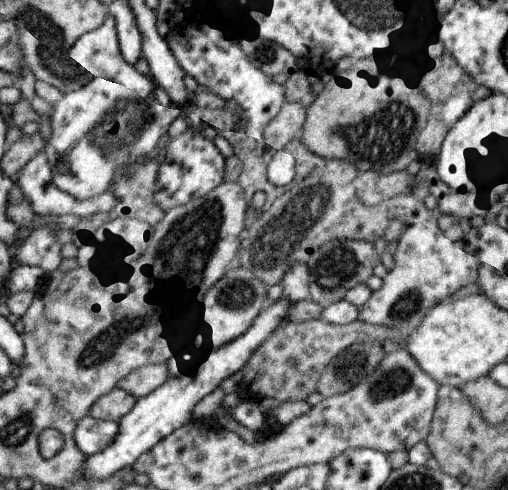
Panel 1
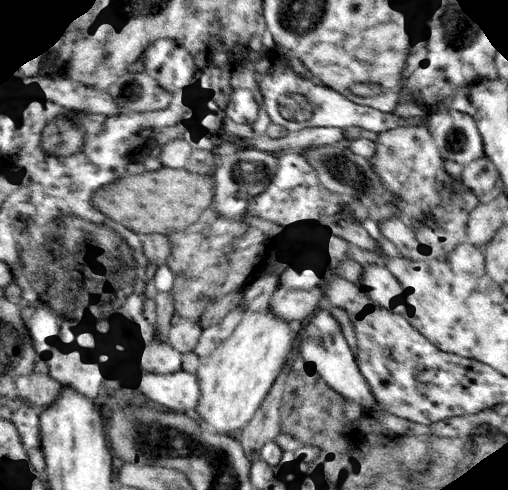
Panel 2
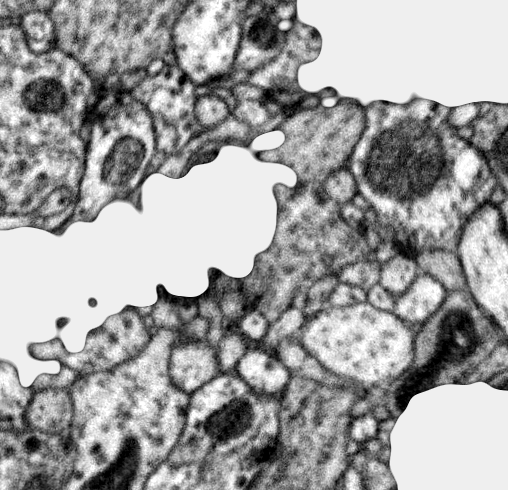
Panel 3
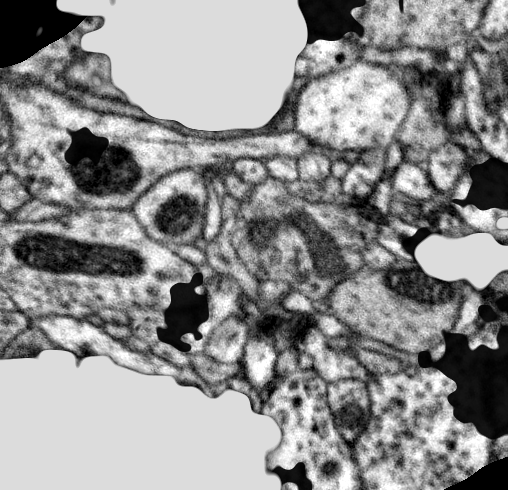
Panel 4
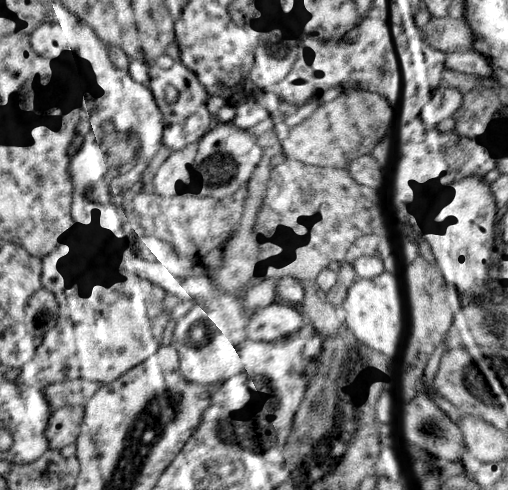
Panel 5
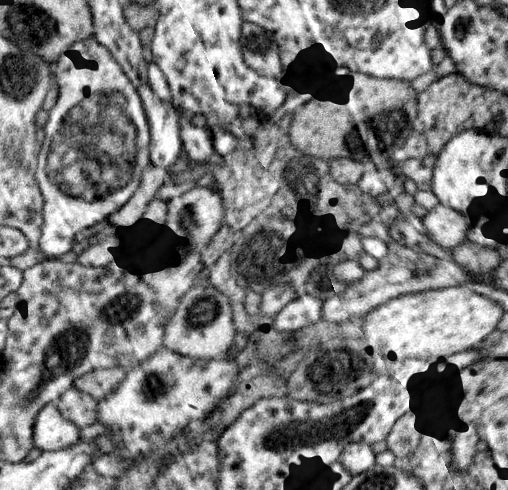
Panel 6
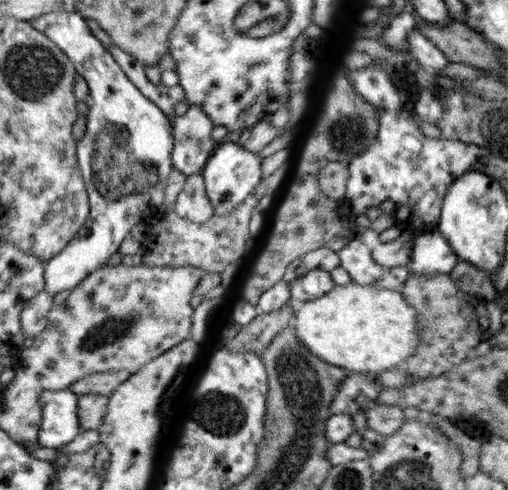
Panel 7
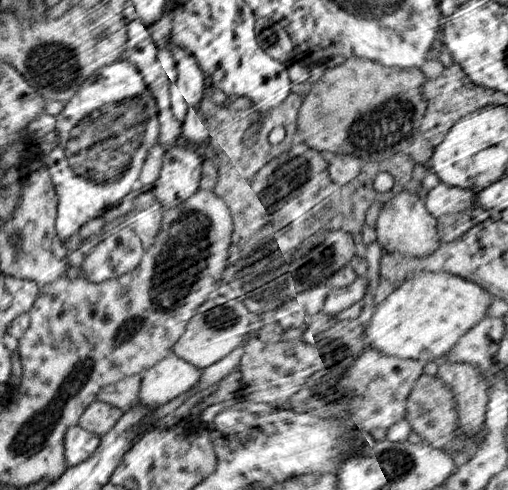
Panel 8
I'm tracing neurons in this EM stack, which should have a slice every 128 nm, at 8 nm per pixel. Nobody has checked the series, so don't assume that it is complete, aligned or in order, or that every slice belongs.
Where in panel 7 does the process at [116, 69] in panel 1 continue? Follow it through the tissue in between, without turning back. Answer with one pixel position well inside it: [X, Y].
[131, 142]

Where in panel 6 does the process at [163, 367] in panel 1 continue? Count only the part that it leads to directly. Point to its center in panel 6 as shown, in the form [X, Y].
[99, 384]

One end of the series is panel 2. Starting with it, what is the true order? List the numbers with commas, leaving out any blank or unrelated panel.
2, 3, 5, 7, 4, 6, 8, 1

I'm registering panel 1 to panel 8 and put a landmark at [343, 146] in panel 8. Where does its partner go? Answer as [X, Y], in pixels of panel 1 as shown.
[339, 155]

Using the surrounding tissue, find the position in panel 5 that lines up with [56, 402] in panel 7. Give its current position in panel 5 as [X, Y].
[36, 415]

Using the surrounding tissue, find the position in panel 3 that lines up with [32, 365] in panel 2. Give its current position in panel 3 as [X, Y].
[498, 199]

